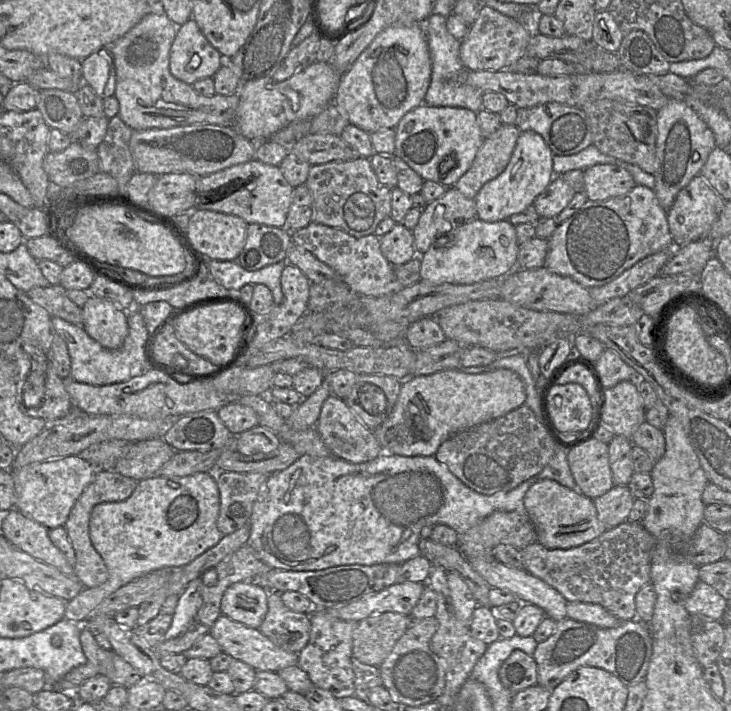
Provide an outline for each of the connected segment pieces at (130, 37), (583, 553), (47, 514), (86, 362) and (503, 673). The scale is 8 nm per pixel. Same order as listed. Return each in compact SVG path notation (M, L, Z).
M153 10L110 45L116 70L114 95L119 102L118 116L132 130L165 129L191 124L233 126L239 103L237 92L204 96L170 72L169 53L176 29L177 26L163 11Z
M626 520L616 527L607 528L597 538L577 547L549 549L535 542L521 549L520 553L523 569L556 589L567 602L599 604L621 621L629 621L636 618L637 592L650 583L652 550L656 544L657 539L643 527L641 521Z
M70 455L34 462L10 471L17 496L15 509L46 528L53 529L64 526L74 504L93 481L97 469L80 456Z
M139 307L127 311L128 335L122 346L115 350L109 350L101 346L91 338L83 326L67 322L59 317L51 317L51 324L58 335L60 335L68 347L71 360L71 379L94 386L105 386L115 383L126 382L133 377L142 376L151 367L144 357L143 347L148 330Z
M515 650L502 663L498 676L502 685L515 694L537 684L537 664L532 656Z

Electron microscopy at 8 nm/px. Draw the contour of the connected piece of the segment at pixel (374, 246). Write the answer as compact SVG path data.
M311 222L306 227L291 232L290 236L293 243L331 267L357 294L381 297L404 288L396 278L394 266L382 254L380 238L374 233L354 237L341 229Z

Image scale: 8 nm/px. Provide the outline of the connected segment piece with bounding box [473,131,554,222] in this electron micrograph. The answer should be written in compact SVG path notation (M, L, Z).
M521 132L506 168L496 178L485 183L473 198L475 217L487 222L506 220L533 205L554 178L553 156L540 134Z

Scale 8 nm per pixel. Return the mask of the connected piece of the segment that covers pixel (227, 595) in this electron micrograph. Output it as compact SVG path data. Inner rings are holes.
M251 582L234 583L223 594L221 614L259 629L268 611L268 595L268 590Z

